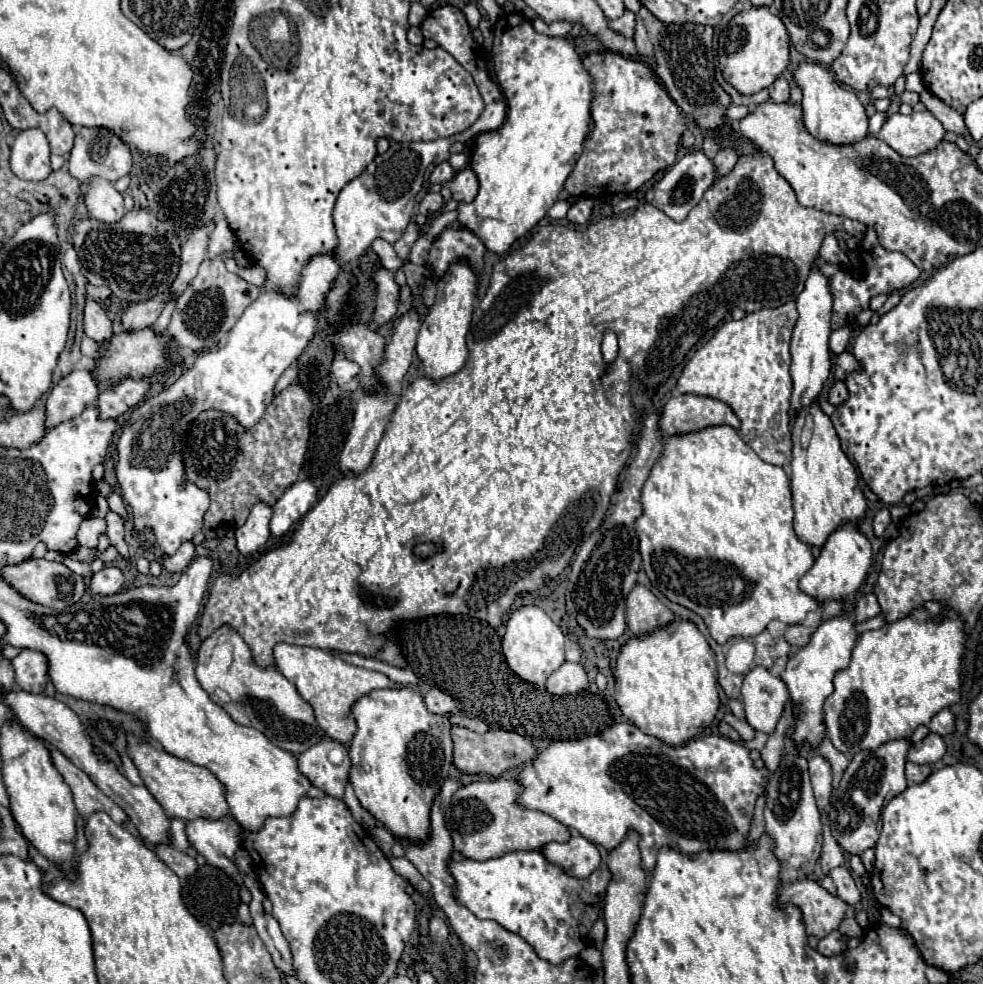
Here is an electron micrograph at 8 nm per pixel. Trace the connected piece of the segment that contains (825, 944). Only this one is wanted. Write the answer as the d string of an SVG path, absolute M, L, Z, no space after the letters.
M834 931L830 935L826 935L824 939L818 941L818 953L822 953L824 957L832 957L842 953L842 935L840 931Z

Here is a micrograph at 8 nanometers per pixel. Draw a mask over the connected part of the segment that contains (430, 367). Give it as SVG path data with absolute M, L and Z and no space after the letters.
M460 259L448 267L448 271L440 277L436 285L436 301L430 307L428 317L422 323L422 329L418 333L418 345L416 353L422 361L422 369L428 377L440 381L464 367L464 361L468 357L466 351L466 333L470 327L470 317L474 309L476 289L478 289L478 273L468 265L466 259Z

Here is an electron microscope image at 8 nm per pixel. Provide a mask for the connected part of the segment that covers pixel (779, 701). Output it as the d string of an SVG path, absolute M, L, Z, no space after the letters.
M754 667L742 685L742 703L746 721L760 733L774 733L778 719L784 713L788 689L780 677L770 675L762 667Z

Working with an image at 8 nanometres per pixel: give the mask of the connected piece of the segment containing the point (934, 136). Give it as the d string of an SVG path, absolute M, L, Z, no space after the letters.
M924 111L912 115L890 115L876 137L886 141L902 157L916 157L936 149L944 139L944 133L942 123L932 113Z

